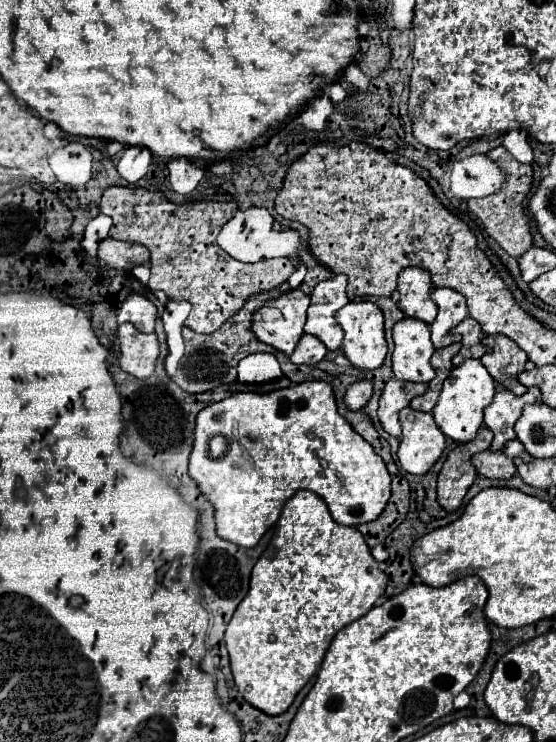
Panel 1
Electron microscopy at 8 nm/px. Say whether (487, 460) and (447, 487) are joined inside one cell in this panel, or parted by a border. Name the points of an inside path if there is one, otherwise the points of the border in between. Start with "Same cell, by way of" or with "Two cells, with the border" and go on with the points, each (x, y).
Two cells, with the border (478, 475), (471, 458), (477, 452), (482, 452), (489, 448)

